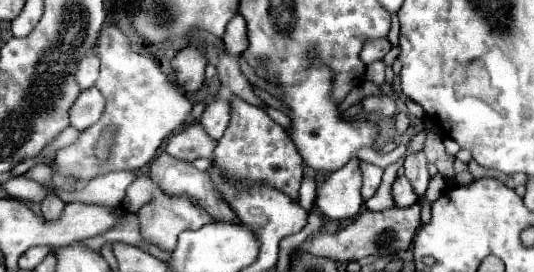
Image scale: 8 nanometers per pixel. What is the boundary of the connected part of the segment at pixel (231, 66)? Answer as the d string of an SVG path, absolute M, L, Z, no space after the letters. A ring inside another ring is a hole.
M226 53L220 55L220 63L218 63L218 77L222 81L222 85L238 99L256 105L260 109L266 109L266 103L256 95L254 87L248 83L248 79L242 75L240 71L240 63L238 57L230 57Z

